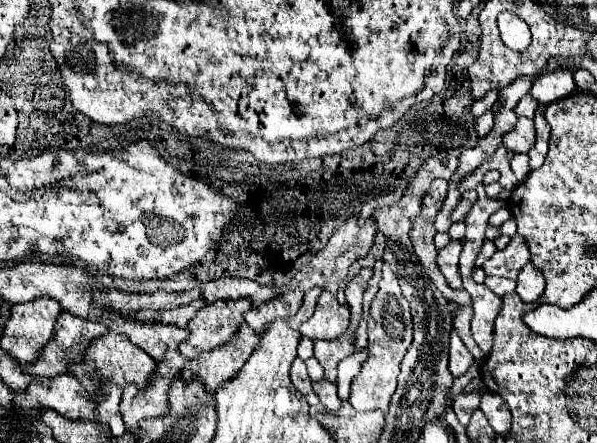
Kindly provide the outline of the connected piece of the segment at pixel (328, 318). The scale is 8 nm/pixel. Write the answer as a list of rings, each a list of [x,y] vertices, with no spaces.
[[[321,300],[321,308],[301,326],[301,334],[311,340],[335,340],[349,328],[349,308],[337,300]]]

